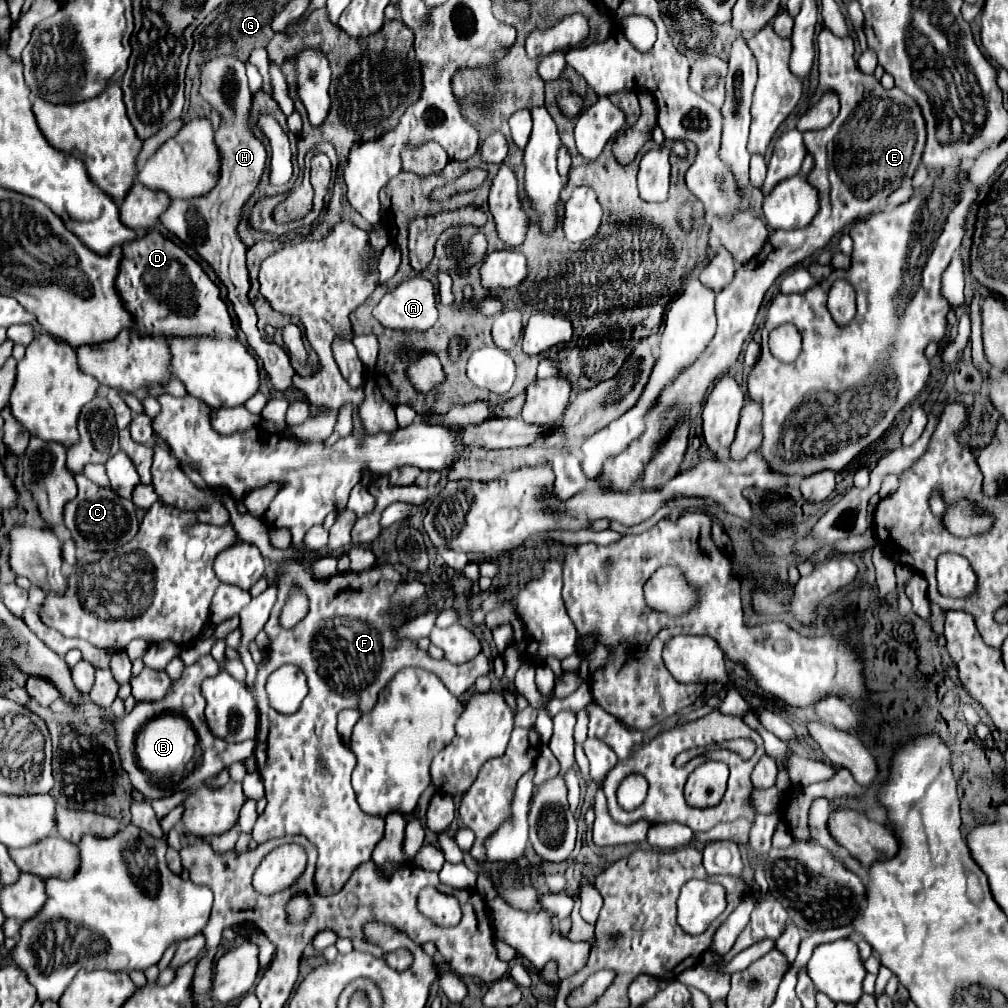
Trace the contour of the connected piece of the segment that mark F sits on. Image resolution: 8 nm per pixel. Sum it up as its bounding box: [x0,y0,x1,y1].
[253,558,489,894]

